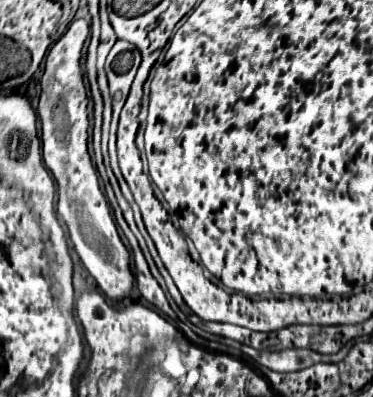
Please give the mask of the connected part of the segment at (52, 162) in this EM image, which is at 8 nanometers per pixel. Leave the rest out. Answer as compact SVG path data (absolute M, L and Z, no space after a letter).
M76 19L46 55L46 71L42 77L42 95L38 105L38 117L42 123L42 157L56 179L56 209L68 227L78 257L96 279L102 293L114 301L122 301L130 293L134 281L130 271L130 251L118 235L110 205L100 191L98 175L88 155L88 97L80 69L82 47L88 35L88 21Z

